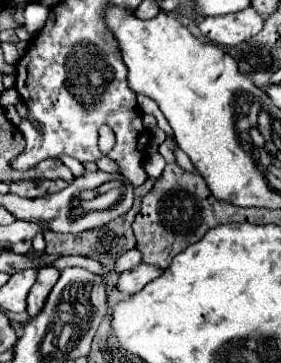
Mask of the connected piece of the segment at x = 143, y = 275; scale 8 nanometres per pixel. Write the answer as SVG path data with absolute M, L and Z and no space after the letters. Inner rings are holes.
M139 264L123 274L119 274L119 282L117 282L117 292L131 296L137 294L141 288L145 288L151 280L159 278L163 274L161 268L157 266L149 266L149 264Z

